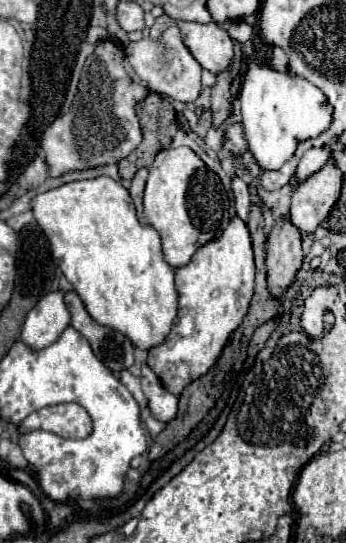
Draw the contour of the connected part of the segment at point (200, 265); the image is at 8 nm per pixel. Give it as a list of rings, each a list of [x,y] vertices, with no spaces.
[[[232,219],[218,241],[202,245],[186,267],[176,269],[176,291],[178,317],[166,343],[148,351],[148,367],[166,391],[180,397],[184,387],[208,373],[218,361],[230,335],[246,317],[254,291],[254,253],[248,227],[242,219]]]

